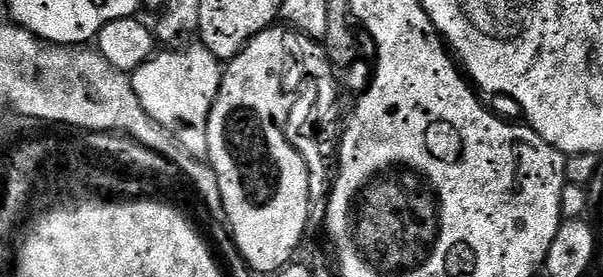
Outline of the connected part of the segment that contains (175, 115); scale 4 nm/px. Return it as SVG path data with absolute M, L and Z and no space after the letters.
M194 42L180 50L161 50L131 74L133 89L147 114L167 130L196 160L209 155L207 130L213 103L221 92L222 61L211 54L204 44Z

